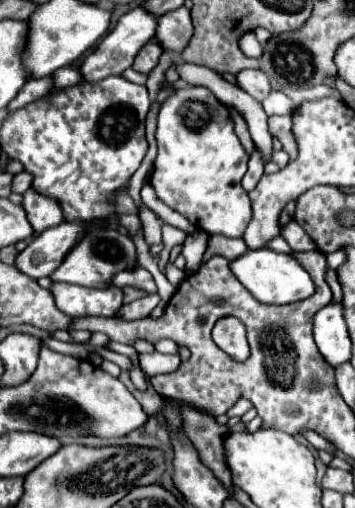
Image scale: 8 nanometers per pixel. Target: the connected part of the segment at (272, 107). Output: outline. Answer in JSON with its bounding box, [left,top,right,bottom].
[262,90,294,116]

